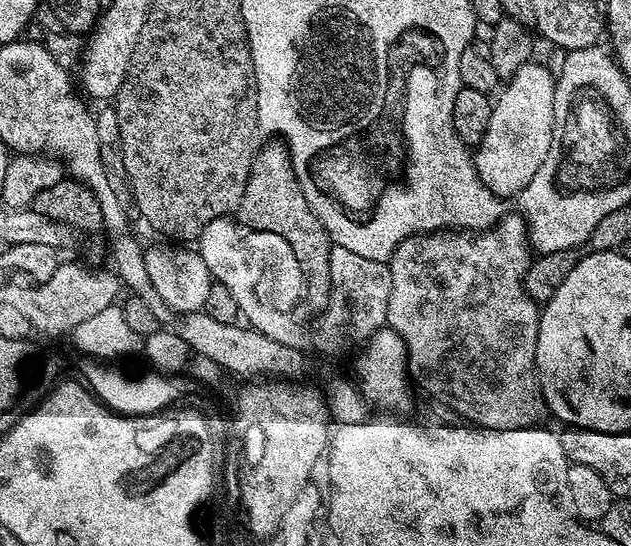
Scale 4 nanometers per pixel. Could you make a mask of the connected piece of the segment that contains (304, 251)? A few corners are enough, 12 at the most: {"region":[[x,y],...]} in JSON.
{"region":[[290,151],[250,162],[237,221],[282,236],[305,293],[330,293],[330,237]]}

